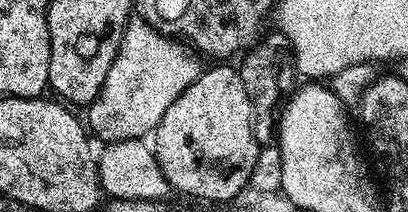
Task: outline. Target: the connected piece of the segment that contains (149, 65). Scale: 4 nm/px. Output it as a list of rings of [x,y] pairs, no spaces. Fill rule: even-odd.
[[[140,27],[126,28],[121,48],[115,62],[111,62],[111,70],[107,70],[101,92],[87,108],[88,131],[96,139],[98,136],[102,142],[136,140],[147,137],[145,135],[148,132],[150,135],[167,110],[167,96],[183,94],[183,90],[187,90],[187,86],[191,86],[191,82],[195,82],[199,75],[199,67],[180,43],[161,35],[153,28]],[[119,95],[130,98],[129,102],[118,103],[116,100]]]

